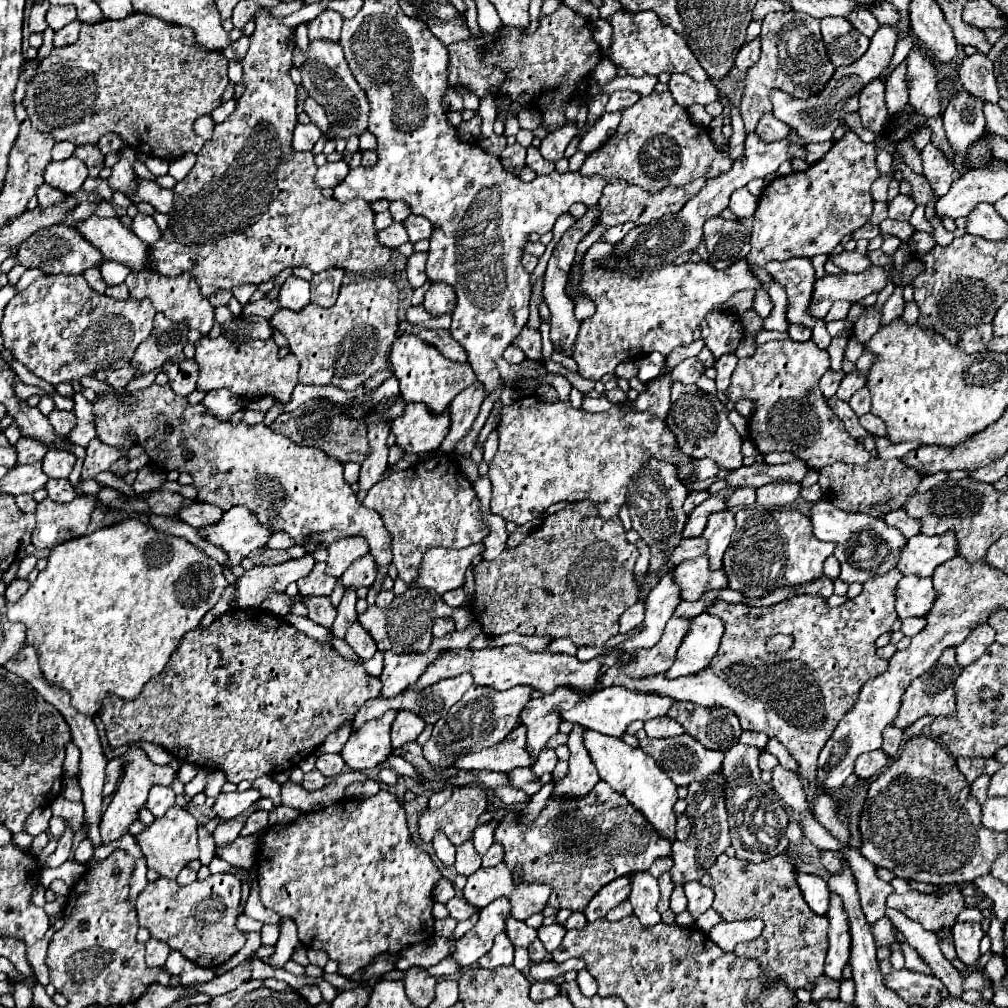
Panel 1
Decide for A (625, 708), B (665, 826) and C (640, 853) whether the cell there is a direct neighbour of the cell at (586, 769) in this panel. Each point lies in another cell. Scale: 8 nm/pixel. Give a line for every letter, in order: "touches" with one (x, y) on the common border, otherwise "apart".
A: touches (581, 725)
B: touches (590, 755)
C: touches (577, 796)

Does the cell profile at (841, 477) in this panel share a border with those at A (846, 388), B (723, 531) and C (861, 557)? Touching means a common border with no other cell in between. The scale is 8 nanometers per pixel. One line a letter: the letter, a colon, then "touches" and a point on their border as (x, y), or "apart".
A: apart
B: apart
C: touches (849, 510)

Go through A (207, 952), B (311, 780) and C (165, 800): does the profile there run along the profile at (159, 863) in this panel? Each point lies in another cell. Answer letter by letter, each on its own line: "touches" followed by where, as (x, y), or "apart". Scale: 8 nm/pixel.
A: touches (168, 878)
B: apart
C: touches (165, 812)

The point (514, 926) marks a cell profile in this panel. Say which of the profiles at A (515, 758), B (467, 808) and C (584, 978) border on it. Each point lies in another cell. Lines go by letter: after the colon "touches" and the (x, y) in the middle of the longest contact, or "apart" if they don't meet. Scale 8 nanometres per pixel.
A: apart
B: apart
C: apart

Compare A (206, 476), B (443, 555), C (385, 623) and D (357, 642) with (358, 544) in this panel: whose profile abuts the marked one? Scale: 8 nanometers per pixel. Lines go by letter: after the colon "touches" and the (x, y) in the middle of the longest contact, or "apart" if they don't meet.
A: touches (351, 536)
B: apart
C: apart
D: apart

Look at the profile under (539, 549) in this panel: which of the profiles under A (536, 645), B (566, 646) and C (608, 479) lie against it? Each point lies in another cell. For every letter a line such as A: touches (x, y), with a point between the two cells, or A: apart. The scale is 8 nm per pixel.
A: touches (521, 633)
B: touches (567, 639)
C: touches (597, 508)

